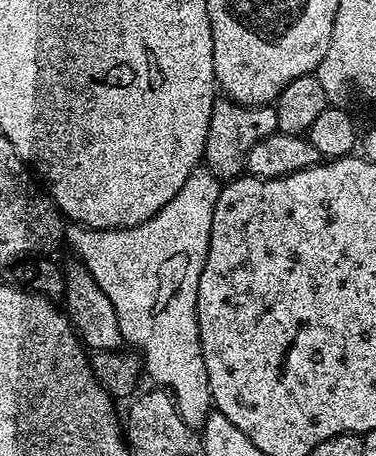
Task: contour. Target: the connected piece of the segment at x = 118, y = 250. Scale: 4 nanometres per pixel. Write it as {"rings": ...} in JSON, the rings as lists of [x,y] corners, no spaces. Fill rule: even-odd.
{"rings":[[[198,168],[186,180],[186,184],[178,188],[178,196],[174,196],[170,204],[163,206],[153,218],[142,224],[131,226],[129,230],[90,230],[87,226],[72,224],[66,230],[66,242],[68,238],[76,253],[73,255],[84,263],[90,276],[98,280],[98,288],[110,296],[110,304],[114,304],[114,312],[118,316],[121,339],[139,353],[147,377],[149,374],[157,387],[167,390],[175,398],[182,420],[193,428],[203,427],[214,410],[206,364],[200,351],[196,301],[198,280],[208,255],[214,204],[218,204],[221,185],[221,179],[215,178],[208,169]]]}

